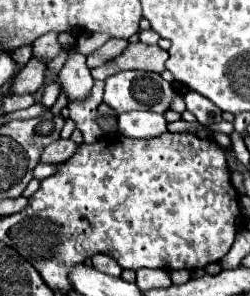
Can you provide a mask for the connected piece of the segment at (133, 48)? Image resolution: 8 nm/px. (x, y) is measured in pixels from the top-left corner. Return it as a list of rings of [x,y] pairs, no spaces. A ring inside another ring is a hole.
[[[141,41],[129,43],[128,47],[117,57],[113,63],[105,63],[103,67],[97,67],[91,71],[94,80],[104,81],[117,73],[125,70],[165,71],[165,61],[167,61],[167,51],[163,51],[159,45],[145,45]]]

